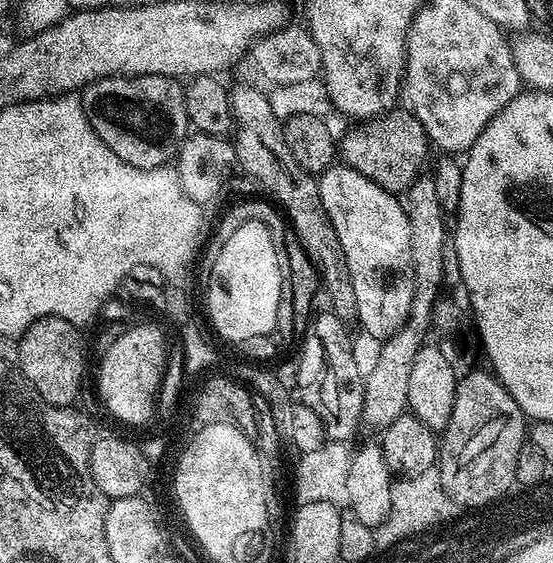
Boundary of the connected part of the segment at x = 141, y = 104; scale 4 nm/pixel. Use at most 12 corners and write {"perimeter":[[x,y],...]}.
{"perimeter":[[105,76],[82,89],[129,166],[161,168],[189,134],[184,85]]}

